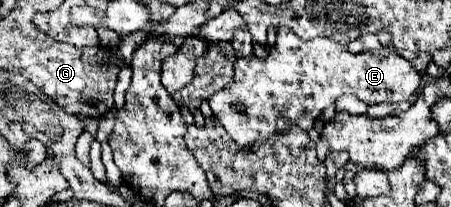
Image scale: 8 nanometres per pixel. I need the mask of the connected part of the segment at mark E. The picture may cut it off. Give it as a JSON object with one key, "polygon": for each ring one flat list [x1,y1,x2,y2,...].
{"polygon":[[279,28,277,42,269,48,269,54,265,58,257,58,255,54,251,54,249,58,237,58,231,84,227,84,223,90,213,94,209,98,209,106,213,110,213,116,229,132,229,136,239,146,249,148,255,140,261,140,265,136,275,136,277,132,285,130,289,124,307,126,307,130,311,130,319,114,327,106,335,104,335,100,343,94,353,94,369,106,381,104,381,102,411,100,419,88,419,80,421,76,417,74,411,62,407,62,405,58,385,48,377,52,367,52,367,54,351,54,347,46,341,46,329,38,315,38,311,42,303,42,291,30]]}

